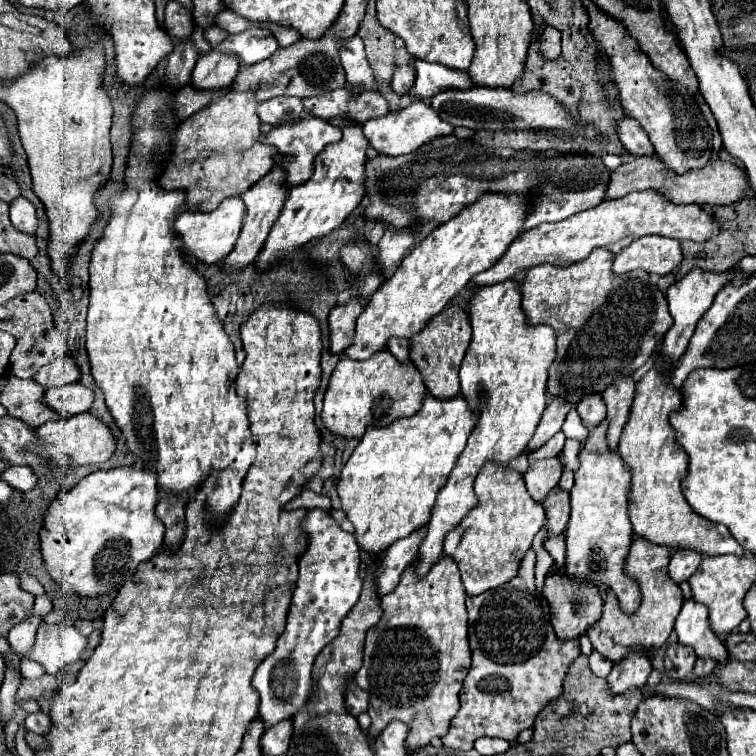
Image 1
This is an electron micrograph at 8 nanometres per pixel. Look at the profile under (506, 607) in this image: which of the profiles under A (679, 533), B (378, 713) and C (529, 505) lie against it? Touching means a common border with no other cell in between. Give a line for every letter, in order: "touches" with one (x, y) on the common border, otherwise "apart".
A: apart
B: touches (467, 670)
C: touches (504, 583)

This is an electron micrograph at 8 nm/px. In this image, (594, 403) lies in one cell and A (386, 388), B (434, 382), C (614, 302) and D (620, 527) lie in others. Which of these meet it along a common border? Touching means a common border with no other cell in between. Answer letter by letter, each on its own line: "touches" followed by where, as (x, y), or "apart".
A: apart
B: apart
C: touches (587, 394)
D: touches (598, 423)

